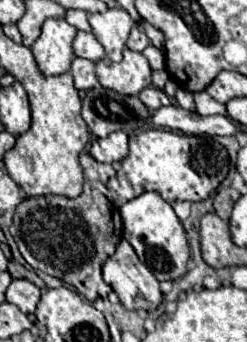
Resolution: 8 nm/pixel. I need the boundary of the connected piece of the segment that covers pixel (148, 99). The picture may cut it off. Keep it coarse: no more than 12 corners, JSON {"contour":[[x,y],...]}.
{"contour":[[155,86],[139,94],[149,110],[169,106],[167,94]]}

